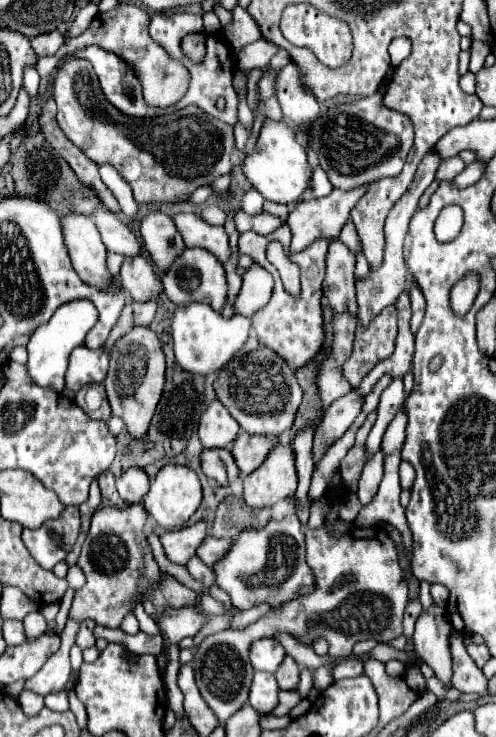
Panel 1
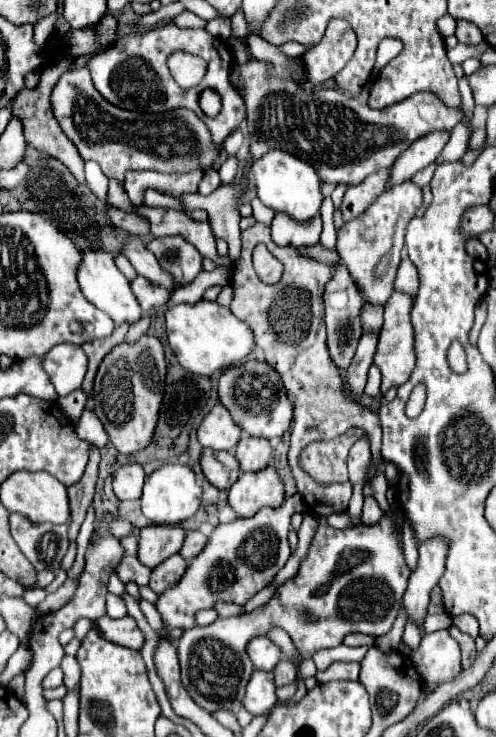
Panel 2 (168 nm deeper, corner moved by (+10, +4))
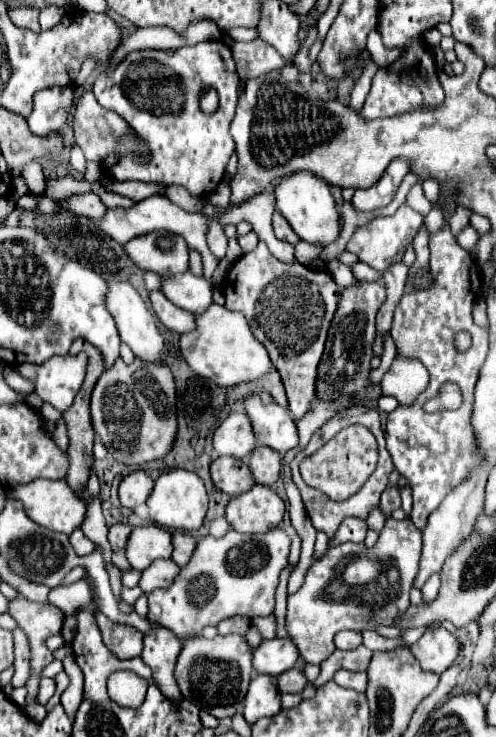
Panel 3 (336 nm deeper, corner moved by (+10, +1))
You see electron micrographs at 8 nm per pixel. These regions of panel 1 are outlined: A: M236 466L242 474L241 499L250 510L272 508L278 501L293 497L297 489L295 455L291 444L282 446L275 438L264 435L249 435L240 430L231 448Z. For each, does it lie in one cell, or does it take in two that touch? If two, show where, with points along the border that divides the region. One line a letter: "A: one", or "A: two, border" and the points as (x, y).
A: two, border (277, 443), (258, 468), (242, 475)

